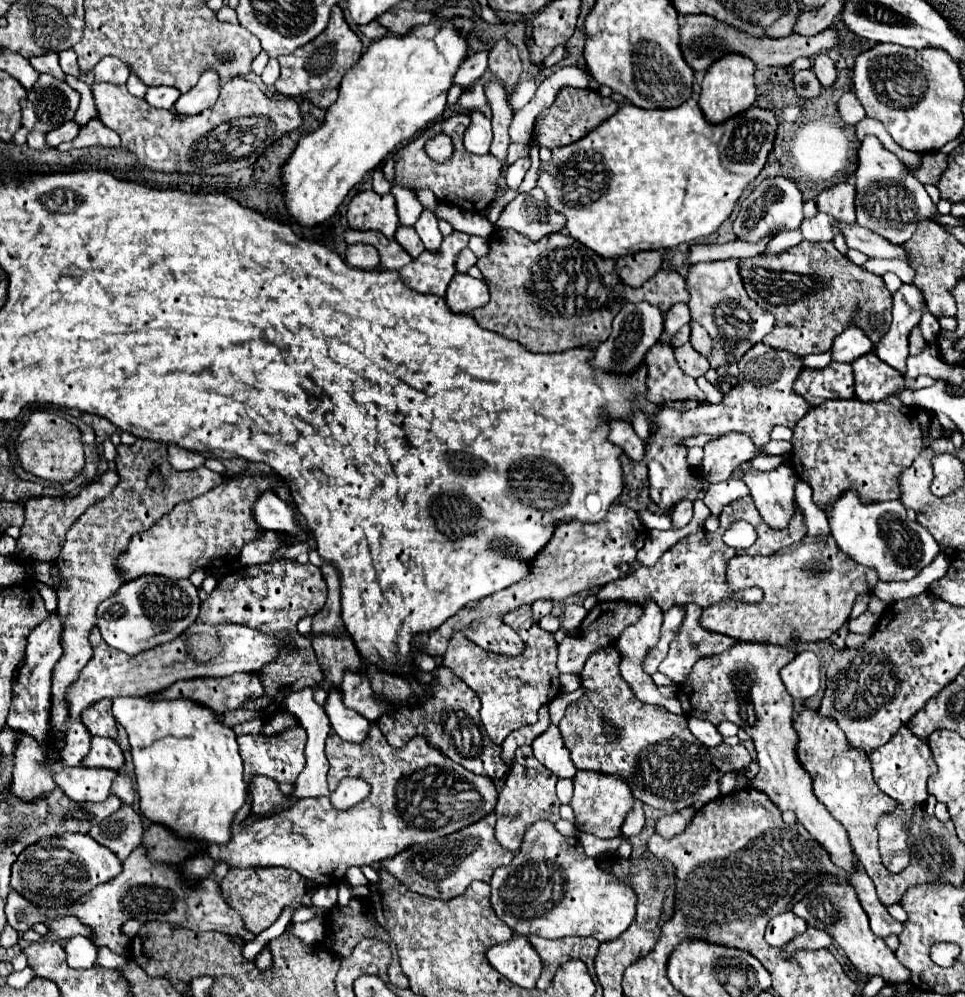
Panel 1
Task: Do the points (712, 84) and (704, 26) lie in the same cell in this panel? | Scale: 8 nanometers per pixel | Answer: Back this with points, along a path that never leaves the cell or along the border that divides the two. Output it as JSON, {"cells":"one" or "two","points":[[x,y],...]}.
{"cells":"two","points":[[706,72],[715,61],[730,54],[744,55],[746,58],[751,59],[755,63],[756,70]]}

